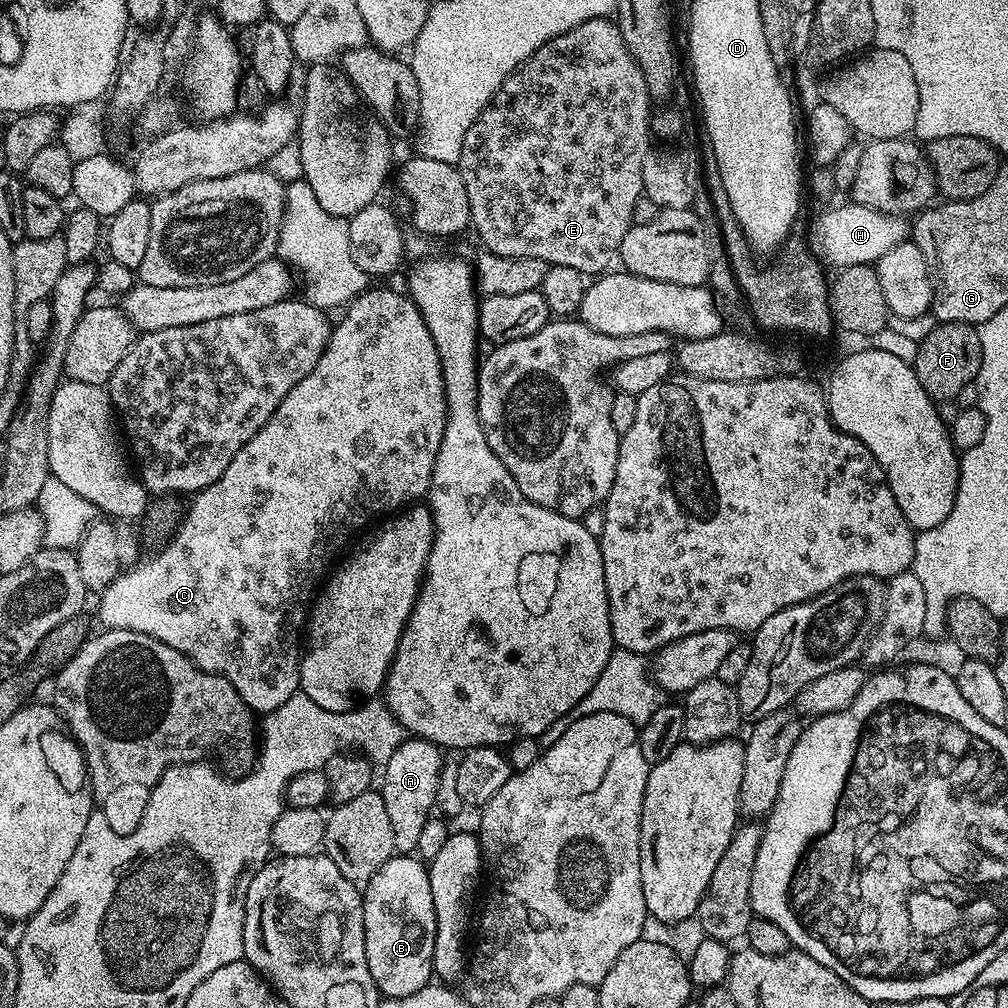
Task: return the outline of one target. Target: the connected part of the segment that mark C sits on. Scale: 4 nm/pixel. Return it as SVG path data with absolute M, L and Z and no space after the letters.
M372 286L347 305L342 315L344 317L337 324L335 321L326 350L322 358L318 358L314 370L310 370L310 374L306 374L306 378L302 378L302 382L298 382L298 386L294 386L294 390L282 398L278 410L274 410L266 426L262 426L262 430L258 430L258 434L254 434L254 438L250 438L250 442L246 442L246 446L234 454L222 478L191 497L192 505L189 508L187 505L175 534L157 551L160 553L150 557L145 564L134 565L129 572L121 571L98 596L100 605L96 608L96 616L100 619L101 629L134 630L138 634L150 634L150 638L158 638L158 642L166 642L166 646L190 658L204 672L213 672L230 681L242 702L246 702L246 706L256 714L278 710L282 702L286 702L286 698L290 698L299 689L302 629L314 593L333 567L332 559L343 550L344 543L371 520L399 513L427 497L438 446L442 446L442 434L446 430L446 394L438 350L434 346L434 338L430 338L430 330L426 330L422 314L411 299L407 295L393 292L387 286Z

